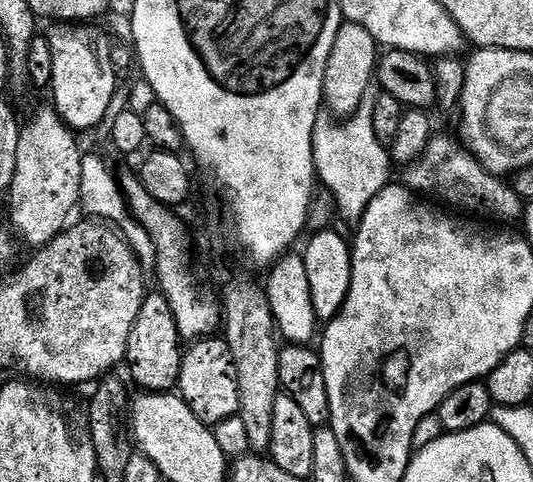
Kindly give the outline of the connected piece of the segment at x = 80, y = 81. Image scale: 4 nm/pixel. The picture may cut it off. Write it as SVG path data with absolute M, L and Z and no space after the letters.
M58 23L49 32L53 107L66 125L77 132L90 130L104 120L107 107L117 93L117 82L101 66L92 47L93 36L86 25Z

